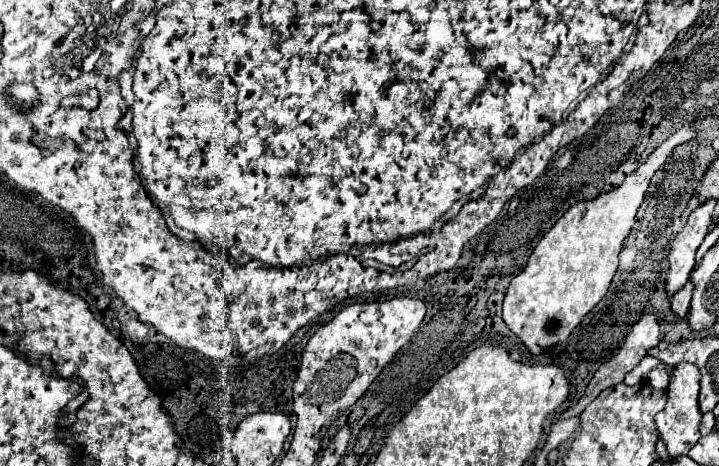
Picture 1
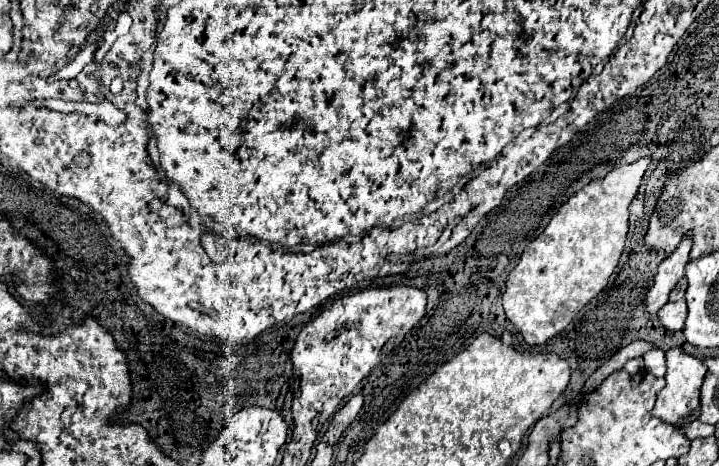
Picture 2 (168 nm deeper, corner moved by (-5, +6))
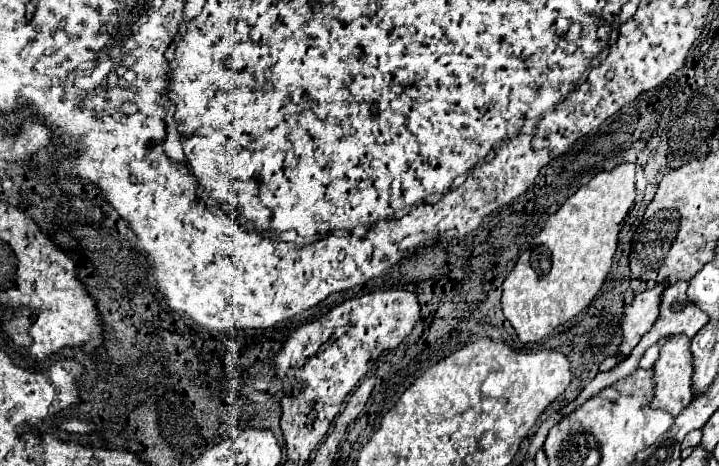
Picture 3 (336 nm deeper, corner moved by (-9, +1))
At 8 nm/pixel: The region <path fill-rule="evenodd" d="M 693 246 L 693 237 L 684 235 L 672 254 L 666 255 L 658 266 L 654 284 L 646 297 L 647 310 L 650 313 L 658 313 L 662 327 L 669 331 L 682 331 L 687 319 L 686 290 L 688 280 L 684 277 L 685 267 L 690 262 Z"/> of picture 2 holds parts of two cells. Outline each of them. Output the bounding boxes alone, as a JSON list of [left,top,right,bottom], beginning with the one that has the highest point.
[[646,235,693,313],[658,277,688,331]]

